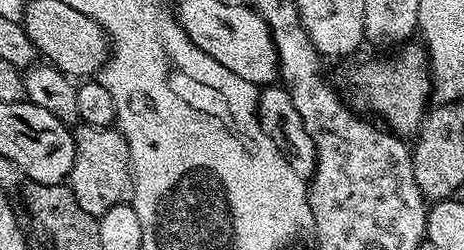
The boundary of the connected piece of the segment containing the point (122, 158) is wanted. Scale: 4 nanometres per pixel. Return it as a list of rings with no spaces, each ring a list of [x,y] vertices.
[[[116,126],[76,128],[75,161],[69,174],[67,185],[75,193],[75,201],[87,213],[101,216],[107,209],[115,209],[115,205],[132,203],[133,201],[133,166],[129,146]]]

